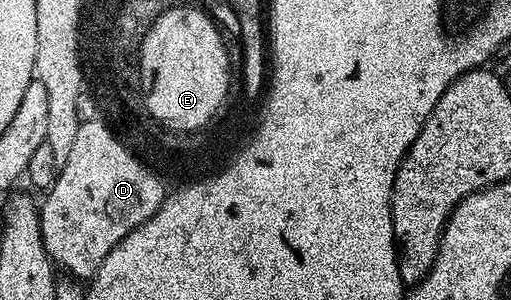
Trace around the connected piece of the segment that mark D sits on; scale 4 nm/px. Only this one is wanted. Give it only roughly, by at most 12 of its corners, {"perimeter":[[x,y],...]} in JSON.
{"perimeter":[[83,121],[40,202],[47,258],[93,278],[167,187]]}

